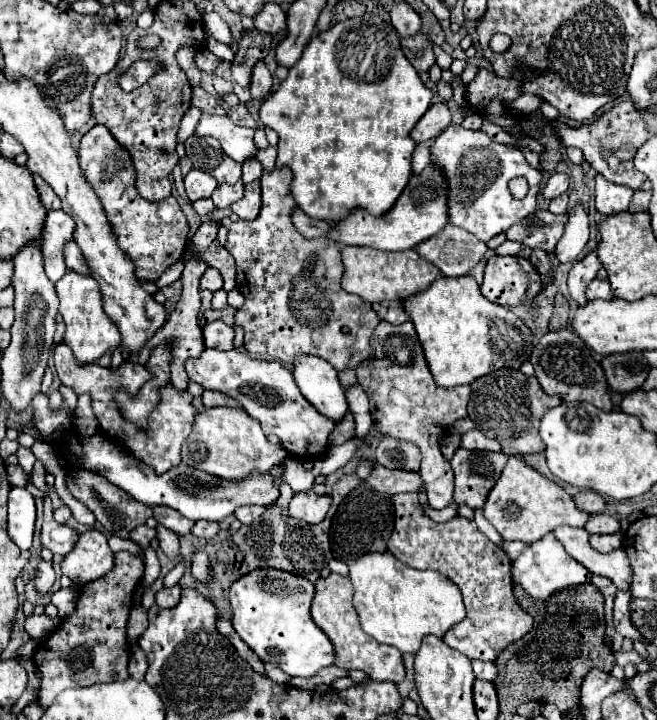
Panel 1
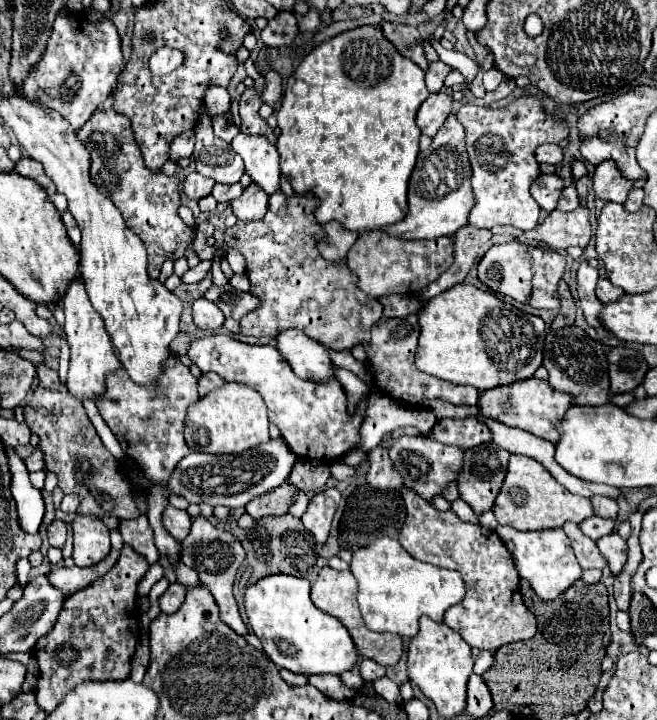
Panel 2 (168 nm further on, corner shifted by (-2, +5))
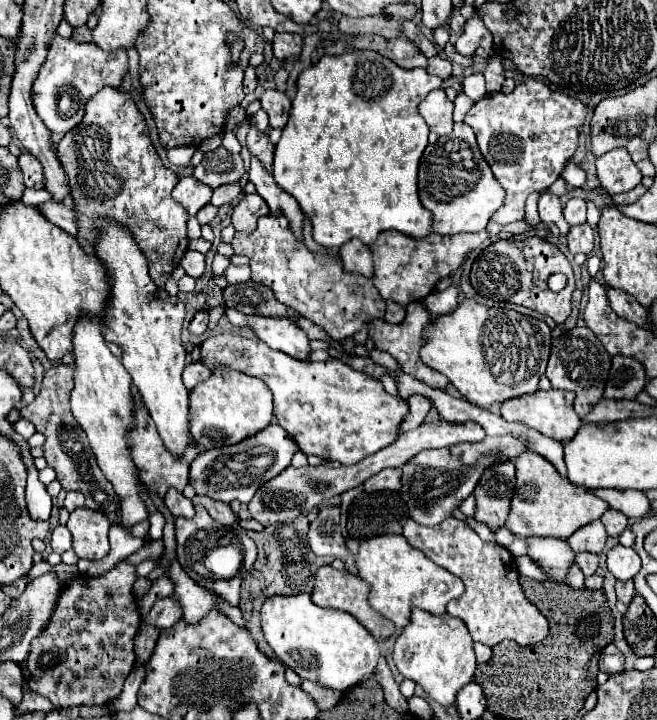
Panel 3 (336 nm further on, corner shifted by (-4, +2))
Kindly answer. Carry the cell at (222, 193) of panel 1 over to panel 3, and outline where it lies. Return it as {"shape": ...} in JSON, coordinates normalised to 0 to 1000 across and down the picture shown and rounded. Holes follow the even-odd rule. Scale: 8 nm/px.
{"shape":[[[352,254],[352,257],[342,257],[342,260],[330,260],[330,263],[324,263],[321,282],[324,282],[327,288],[336,288],[339,282],[352,282],[352,279],[358,279],[364,271],[367,271],[367,257],[364,257],[364,254]]]}

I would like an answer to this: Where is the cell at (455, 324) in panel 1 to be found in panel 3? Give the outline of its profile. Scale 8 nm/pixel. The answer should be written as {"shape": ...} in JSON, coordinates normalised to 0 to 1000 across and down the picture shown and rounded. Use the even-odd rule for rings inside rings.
{"shape":[[[702,418],[699,426],[683,435],[665,440],[647,460],[647,479],[641,485],[641,499],[647,507],[674,518],[683,532],[720,563],[747,565],[750,560],[763,560],[781,551],[793,551],[817,543],[820,524],[830,518],[833,499],[839,485],[839,457],[830,446],[793,438],[787,432],[744,429],[723,418]]]}

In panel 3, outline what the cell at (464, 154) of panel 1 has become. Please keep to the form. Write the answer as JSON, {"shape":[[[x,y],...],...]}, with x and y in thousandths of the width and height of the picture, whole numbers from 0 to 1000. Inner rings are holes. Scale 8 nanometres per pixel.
{"shape":[[[799,107],[778,129],[744,129],[714,151],[708,171],[723,182],[735,218],[744,224],[750,243],[772,268],[769,285],[747,307],[772,313],[799,301],[799,276],[811,265],[833,265],[878,210],[881,179],[890,163],[893,146],[884,138],[839,126],[814,107]]]}

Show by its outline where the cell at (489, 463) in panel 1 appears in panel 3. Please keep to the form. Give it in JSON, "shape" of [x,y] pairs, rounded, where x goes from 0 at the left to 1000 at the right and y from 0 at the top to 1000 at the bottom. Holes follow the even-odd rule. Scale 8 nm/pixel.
{"shape":[[[763,643],[763,646],[744,649],[735,657],[720,685],[726,693],[723,724],[738,726],[747,738],[756,738],[760,732],[766,732],[778,707],[781,682],[784,682],[784,646]]]}

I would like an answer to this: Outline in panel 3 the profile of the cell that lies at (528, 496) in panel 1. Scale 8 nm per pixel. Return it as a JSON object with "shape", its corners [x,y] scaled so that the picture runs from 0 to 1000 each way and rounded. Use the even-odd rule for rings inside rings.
{"shape":[[[799,626],[793,635],[787,635],[784,649],[787,674],[778,696],[772,735],[781,738],[787,746],[845,746],[860,751],[878,735],[912,721],[924,707],[930,707],[927,699],[903,688],[896,679],[878,676],[854,663],[851,654],[814,626]]]}

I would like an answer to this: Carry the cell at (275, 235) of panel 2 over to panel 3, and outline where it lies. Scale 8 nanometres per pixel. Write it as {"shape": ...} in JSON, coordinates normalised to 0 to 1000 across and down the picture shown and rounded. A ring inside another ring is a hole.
{"shape":[[[428,296],[400,299],[385,324],[358,324],[352,340],[361,354],[379,357],[385,390],[409,396],[428,421],[495,457],[510,474],[540,465],[556,446],[580,443],[586,435],[586,418],[565,388],[525,379],[519,360],[482,354],[449,335]]]}

